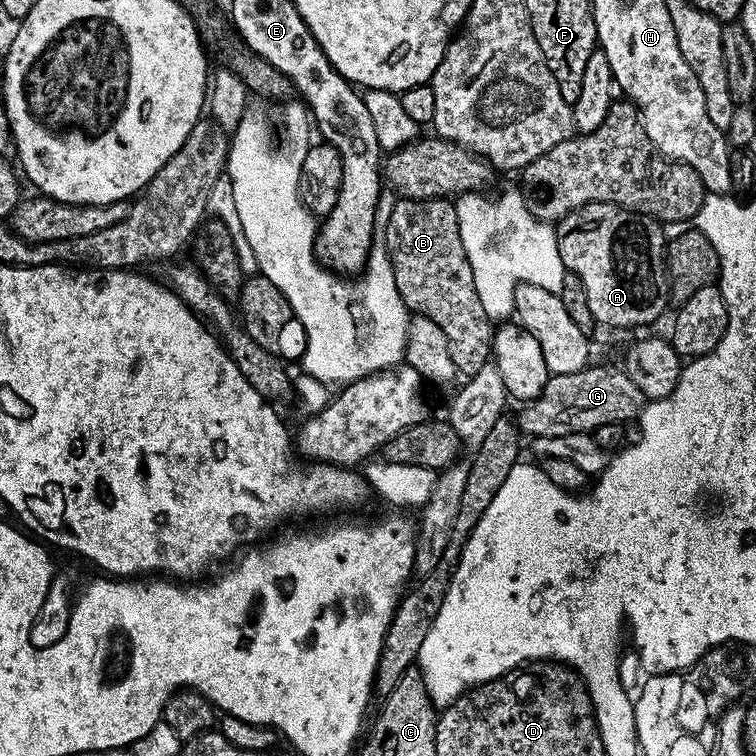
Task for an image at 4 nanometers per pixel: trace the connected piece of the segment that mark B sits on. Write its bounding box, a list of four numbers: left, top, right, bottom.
[384,197,494,378]

